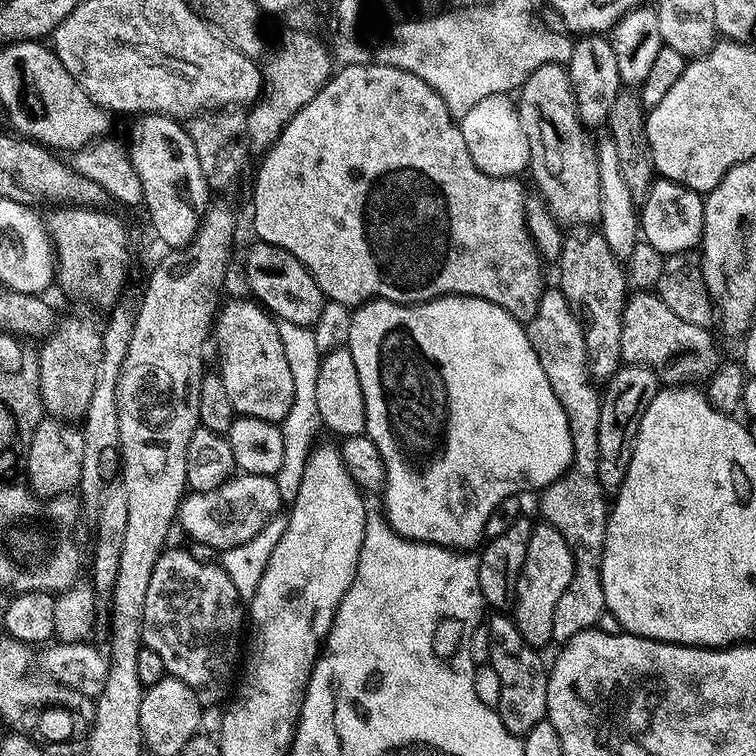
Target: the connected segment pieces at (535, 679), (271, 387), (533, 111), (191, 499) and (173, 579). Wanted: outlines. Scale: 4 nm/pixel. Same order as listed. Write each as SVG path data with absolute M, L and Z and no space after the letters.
M489 615L486 625L489 630L488 663L498 674L498 682L502 686L502 694L498 694L496 712L502 718L502 726L506 726L506 730L510 730L512 736L523 738L548 715L546 690L549 669L546 667L546 660L544 664L543 658L540 657L543 655L532 648L530 642L526 642L526 638L522 638L522 630L518 630L511 615Z
M247 299L225 303L214 321L214 348L216 344L220 351L218 373L236 414L280 424L290 414L290 406L294 402L294 377L290 375L290 365L286 362L286 350L282 350L277 321L255 299Z
M563 64L538 67L518 89L518 96L522 130L526 132L530 144L528 168L540 191L538 196L543 207L561 225L595 225L602 210L596 146L593 137L588 137L589 129L576 110L576 98L567 67Z
M236 474L214 490L189 491L180 501L178 524L190 539L208 548L237 548L261 532L278 515L280 507L282 501L273 477Z
M171 548L160 553L154 566L154 574L150 574L140 639L143 647L154 650L154 654L162 658L162 666L171 679L181 680L183 684L190 686L190 690L194 690L202 706L220 703L223 705L233 691L238 665L242 660L240 635L244 632L244 624L246 628L246 608L234 582L230 582L223 567L217 563L203 564L198 557L191 556L180 548Z

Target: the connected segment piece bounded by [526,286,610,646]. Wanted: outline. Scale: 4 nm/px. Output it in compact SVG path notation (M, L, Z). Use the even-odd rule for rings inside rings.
M545 287L534 318L527 321L526 331L530 346L534 346L534 354L538 354L538 362L542 362L542 370L546 370L546 378L550 378L550 390L554 390L558 402L562 402L562 410L566 410L572 439L572 464L568 471L539 493L543 523L554 526L554 530L566 538L574 558L574 578L570 578L566 594L558 598L558 606L554 609L552 639L563 646L582 630L597 627L601 623L600 615L603 617L606 612L602 594L602 554L610 504L607 499L604 501L606 491L598 478L598 420L602 392L599 387L596 389L597 381L588 364L583 323L559 287Z

